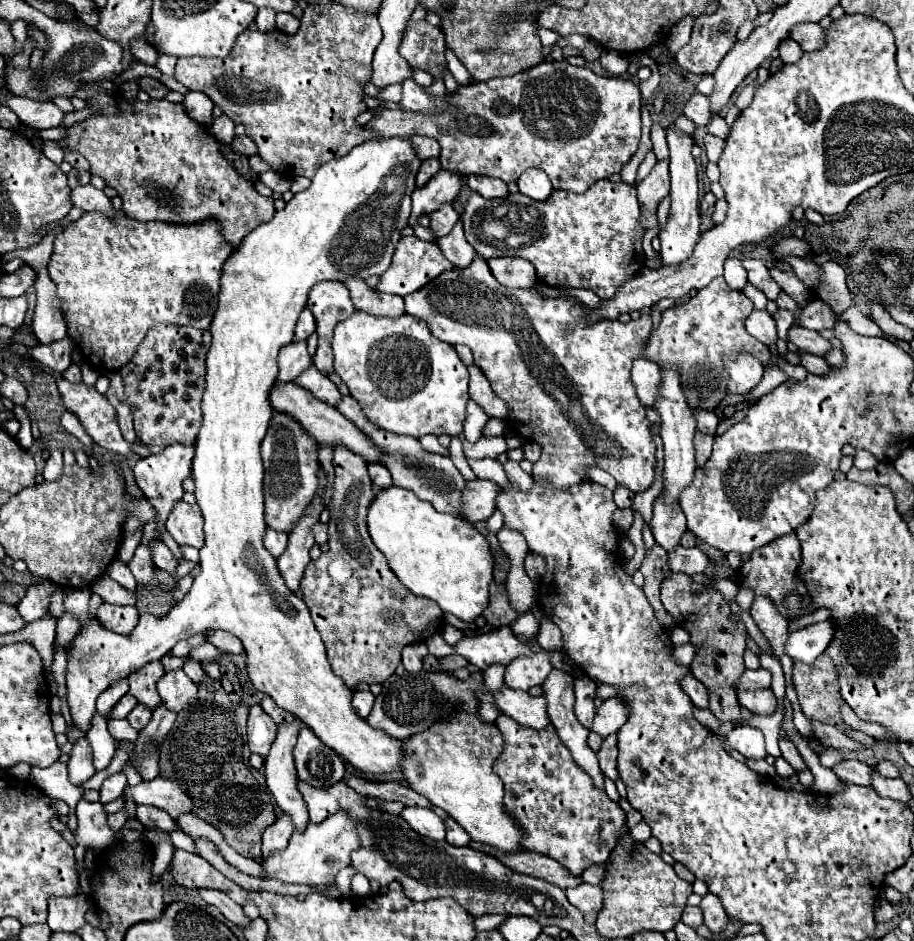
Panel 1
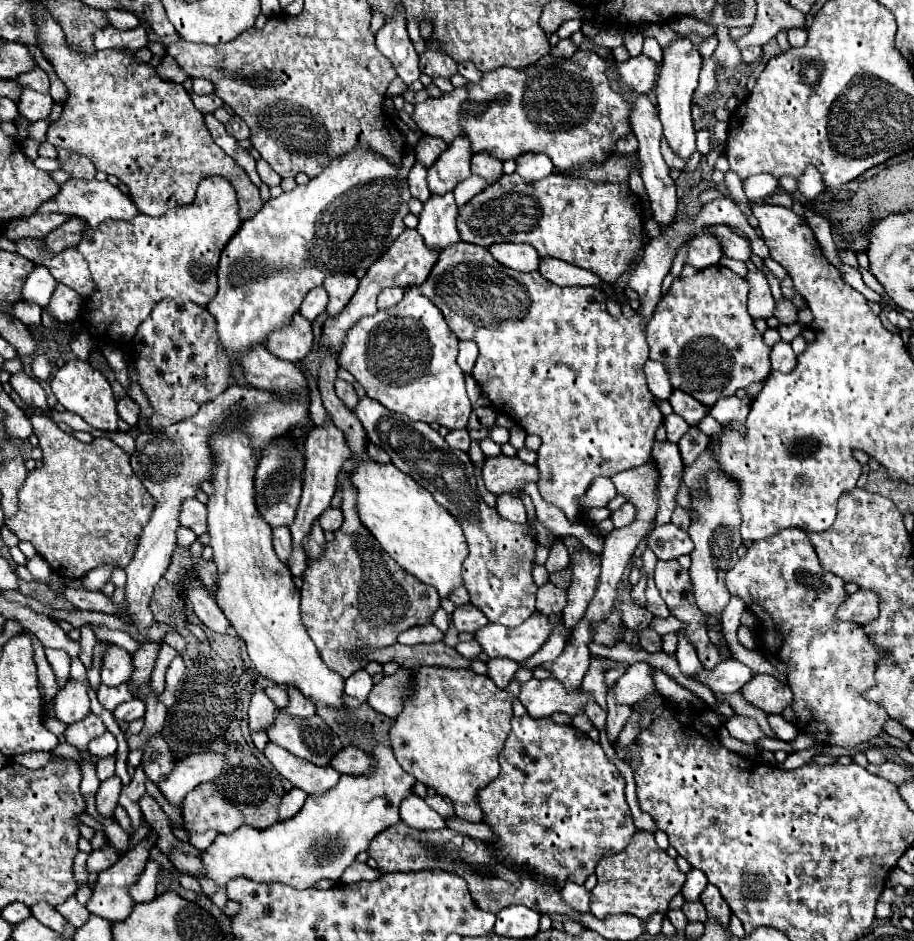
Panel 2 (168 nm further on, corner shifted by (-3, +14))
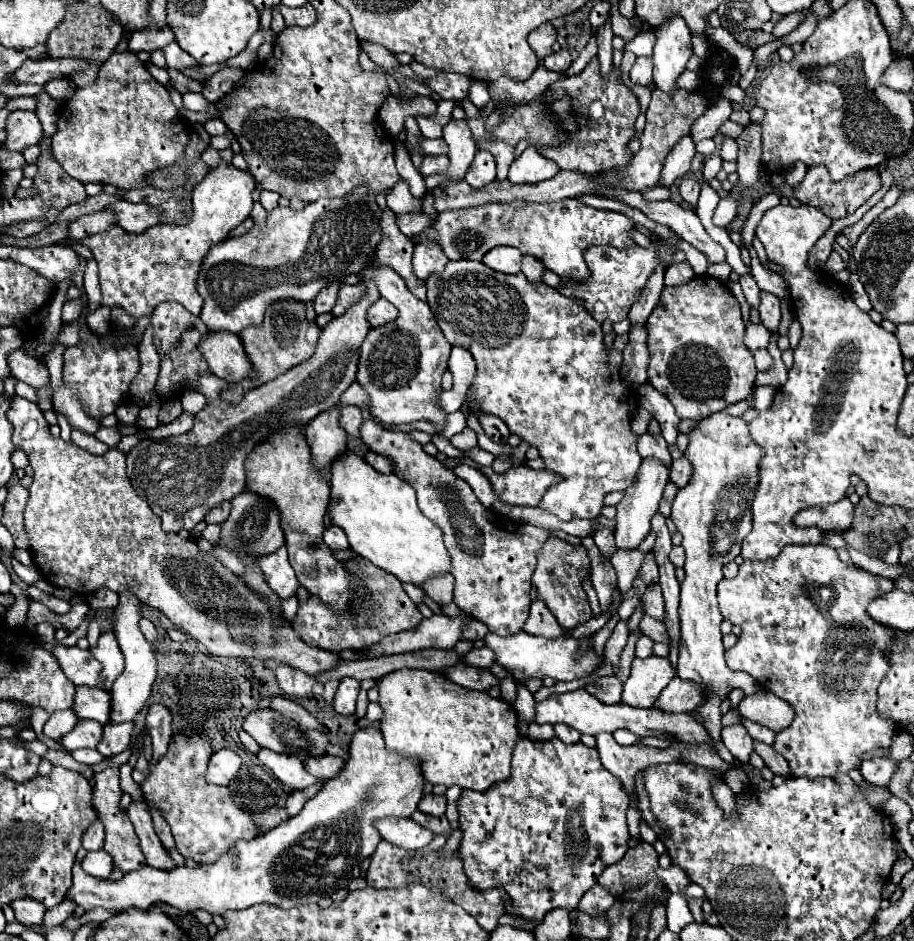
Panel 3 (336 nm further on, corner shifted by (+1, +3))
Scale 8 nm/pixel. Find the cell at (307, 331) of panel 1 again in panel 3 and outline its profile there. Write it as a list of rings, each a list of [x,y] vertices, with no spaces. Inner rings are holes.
[[[334,283],[334,285],[328,285],[326,289],[322,289],[322,291],[318,293],[318,297],[314,299],[314,309],[316,309],[318,315],[320,315],[320,313],[328,313],[328,311],[334,307],[338,287],[340,287],[340,283]]]

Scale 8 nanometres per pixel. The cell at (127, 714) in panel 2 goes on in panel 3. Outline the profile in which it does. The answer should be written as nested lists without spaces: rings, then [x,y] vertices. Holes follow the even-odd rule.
[[[132,721],[104,725],[104,735],[102,735],[102,741],[98,743],[96,749],[98,749],[104,757],[112,757],[112,755],[116,755],[116,753],[122,753],[124,749],[130,747],[132,729],[134,729],[134,723],[132,723]]]

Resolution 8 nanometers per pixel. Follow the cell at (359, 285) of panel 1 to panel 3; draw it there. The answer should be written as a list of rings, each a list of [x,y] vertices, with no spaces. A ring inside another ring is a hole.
[[[380,299],[376,301],[370,309],[368,309],[368,321],[372,327],[380,327],[380,325],[386,325],[390,321],[394,321],[398,317],[398,309],[386,301],[386,299]]]

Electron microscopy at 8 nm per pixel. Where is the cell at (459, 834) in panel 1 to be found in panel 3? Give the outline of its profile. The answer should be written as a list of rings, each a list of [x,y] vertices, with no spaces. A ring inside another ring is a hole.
[[[424,795],[422,801],[420,801],[420,805],[418,805],[418,809],[422,813],[426,813],[426,815],[440,817],[446,811],[446,797],[444,795],[440,795],[440,797],[438,795]]]

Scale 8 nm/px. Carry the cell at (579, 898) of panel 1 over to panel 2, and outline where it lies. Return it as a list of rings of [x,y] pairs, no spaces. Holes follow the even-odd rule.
[[[568,882],[568,884],[562,888],[560,896],[562,896],[562,900],[564,900],[570,908],[574,908],[574,910],[578,910],[578,912],[588,912],[588,910],[590,910],[590,892],[584,890],[584,886],[578,886],[578,884],[574,884],[574,882]]]

